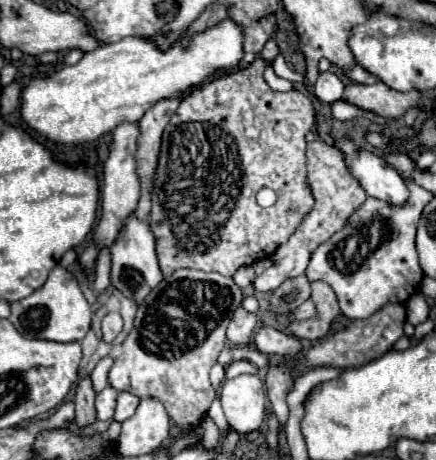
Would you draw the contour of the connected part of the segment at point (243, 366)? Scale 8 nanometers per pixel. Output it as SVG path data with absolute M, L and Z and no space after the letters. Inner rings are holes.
M234 361L226 367L226 377L232 379L232 377L238 377L242 373L258 373L258 367L250 361Z

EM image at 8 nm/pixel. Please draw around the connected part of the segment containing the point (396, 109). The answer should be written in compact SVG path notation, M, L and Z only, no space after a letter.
M348 83L342 95L342 101L350 101L352 105L372 111L380 117L402 117L406 109L412 105L420 103L420 93L416 89L412 91L394 91L386 87L384 83L374 83L374 85L360 85L360 83Z

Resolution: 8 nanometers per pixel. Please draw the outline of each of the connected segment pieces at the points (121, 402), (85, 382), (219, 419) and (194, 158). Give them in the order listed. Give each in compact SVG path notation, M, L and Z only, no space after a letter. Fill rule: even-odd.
M118 393L118 399L116 399L116 413L114 413L114 419L116 421L124 421L128 417L134 415L136 407L138 407L138 397L132 395L132 393Z
M86 375L78 385L76 385L76 397L74 397L74 405L76 405L76 423L88 425L92 421L96 421L96 413L94 413L94 389L92 389L92 381L90 375Z
M218 399L212 401L212 407L208 409L208 415L214 419L214 423L220 427L220 431L226 431L228 429L228 421L224 417L224 411L222 411L222 405Z
M256 57L248 67L244 69L238 69L238 71L232 71L232 73L224 73L224 75L216 75L214 79L210 81L204 81L202 85L198 85L198 89L192 89L180 103L178 111L174 113L174 117L170 119L168 127L164 129L164 135L162 135L162 149L160 149L160 155L158 155L158 167L156 167L156 173L154 173L154 191L152 191L152 213L150 213L150 227L152 227L152 233L156 237L156 251L158 251L158 261L160 261L160 269L164 273L164 277L168 277L170 273L174 273L176 269L182 269L182 267L188 267L188 269L200 269L200 271L216 271L220 275L226 275L226 277L232 277L236 273L238 267L244 267L244 265L252 265L260 259L266 259L270 257L278 245L286 243L288 237L294 233L294 229L300 225L302 217L306 217L306 213L310 213L312 205L314 205L314 197L310 193L310 185L306 181L306 133L312 129L314 125L314 107L312 107L312 101L308 99L306 93L302 91L290 91L290 93L276 93L272 91L262 73L266 69L266 63ZM262 187L270 187L276 191L278 195L278 203L264 209L256 203L256 193L262 189Z

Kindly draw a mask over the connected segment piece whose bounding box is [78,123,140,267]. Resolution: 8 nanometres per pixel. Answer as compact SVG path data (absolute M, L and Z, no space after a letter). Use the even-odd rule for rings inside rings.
M122 123L112 131L112 143L110 143L110 155L108 161L104 163L104 189L102 189L102 217L98 221L98 227L94 231L94 241L90 247L86 247L78 261L84 267L94 267L94 261L98 257L98 251L102 245L112 245L114 239L118 237L122 221L136 209L138 197L140 197L140 181L138 181L138 161L136 161L136 151L138 151L138 137L140 137L140 127L138 123Z

